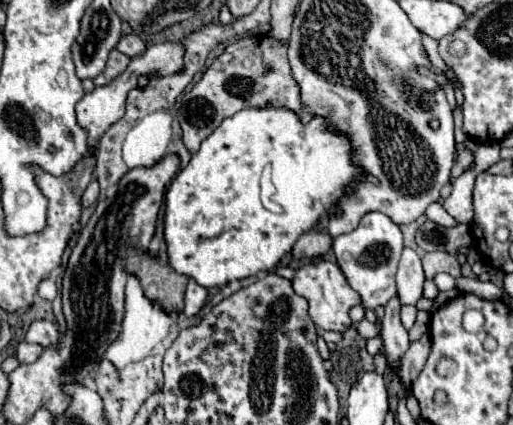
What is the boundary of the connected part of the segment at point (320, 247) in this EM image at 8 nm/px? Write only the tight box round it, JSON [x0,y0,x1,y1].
[293,231,333,259]

